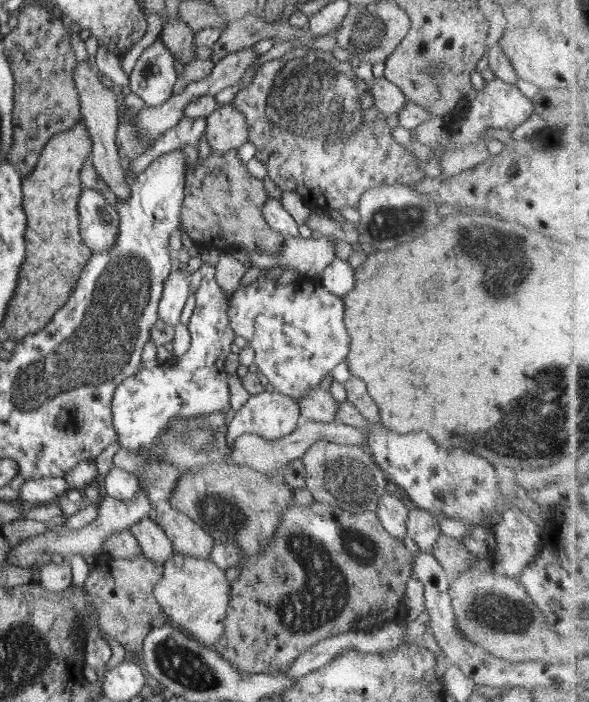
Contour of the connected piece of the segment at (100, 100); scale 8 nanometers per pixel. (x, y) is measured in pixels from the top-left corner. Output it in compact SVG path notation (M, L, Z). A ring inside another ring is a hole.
M83 61L74 67L74 84L80 98L81 118L90 132L91 159L94 169L100 174L104 184L116 194L119 201L128 200L130 197L130 182L125 180L125 173L120 166L119 149L117 148L117 128L119 114L116 106L117 95L111 91L108 84L101 78L99 73L90 69L88 62Z

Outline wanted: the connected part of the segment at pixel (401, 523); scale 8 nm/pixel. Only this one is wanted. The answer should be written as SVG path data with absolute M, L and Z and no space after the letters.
M386 494L379 500L376 514L380 524L388 530L392 536L403 539L407 535L406 520L408 509L403 504L403 498L397 494Z

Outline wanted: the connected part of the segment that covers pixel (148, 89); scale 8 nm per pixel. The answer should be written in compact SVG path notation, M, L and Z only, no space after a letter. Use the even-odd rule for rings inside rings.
M160 41L148 46L129 75L131 92L138 94L146 107L164 104L176 84L174 54Z

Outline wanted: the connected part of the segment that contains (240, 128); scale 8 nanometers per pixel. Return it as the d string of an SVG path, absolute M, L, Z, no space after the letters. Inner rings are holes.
M234 103L219 105L207 116L205 136L212 149L212 154L225 154L238 150L246 141L246 115L234 107Z

